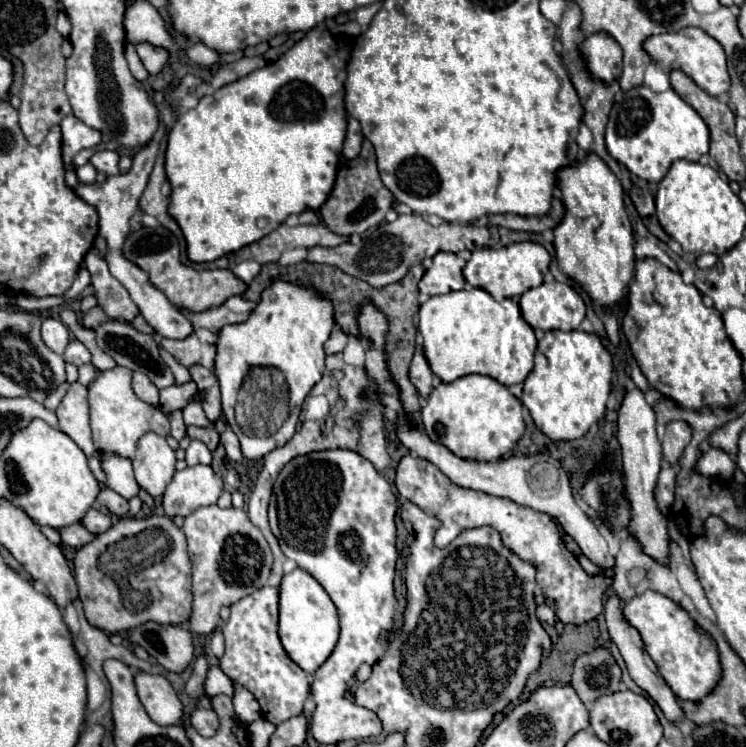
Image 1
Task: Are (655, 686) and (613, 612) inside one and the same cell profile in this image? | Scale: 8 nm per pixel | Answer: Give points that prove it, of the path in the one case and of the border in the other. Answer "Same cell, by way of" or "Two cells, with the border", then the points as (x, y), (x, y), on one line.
Same cell, by way of (654, 686)

